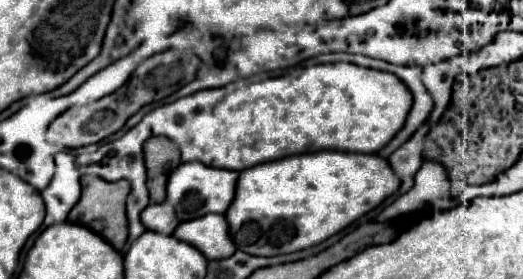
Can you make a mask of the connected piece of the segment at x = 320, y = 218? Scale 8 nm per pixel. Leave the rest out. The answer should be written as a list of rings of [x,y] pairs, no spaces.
[[[322,150],[288,156],[240,172],[236,198],[226,218],[238,250],[254,256],[278,256],[316,246],[342,232],[360,216],[378,208],[400,188],[400,178],[378,154]]]

